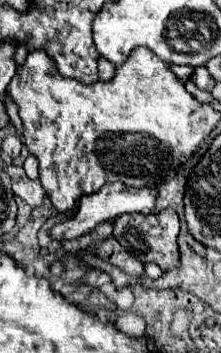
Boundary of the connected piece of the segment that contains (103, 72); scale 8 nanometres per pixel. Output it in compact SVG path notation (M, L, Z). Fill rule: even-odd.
M105 58L98 60L98 77L102 81L107 81L115 75L115 65Z

